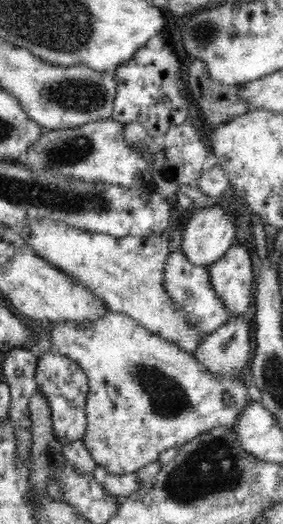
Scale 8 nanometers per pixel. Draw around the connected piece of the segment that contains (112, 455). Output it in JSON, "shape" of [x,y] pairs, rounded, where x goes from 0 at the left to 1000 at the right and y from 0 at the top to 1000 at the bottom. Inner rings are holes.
{"shape":[[[378,594],[353,603],[286,613],[148,605],[127,609],[120,626],[134,630],[134,637],[170,641],[184,674],[272,691],[307,716],[307,821],[293,840],[336,882],[382,891],[403,903],[481,901],[516,885],[558,880],[565,866],[615,855],[629,845],[657,847],[749,817],[816,817],[834,805],[834,792],[883,763],[859,729],[749,723],[657,668],[420,595]]]}

